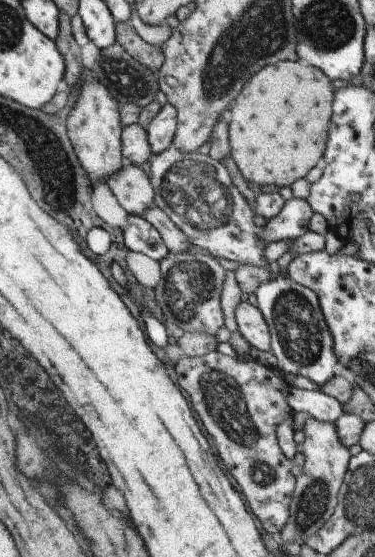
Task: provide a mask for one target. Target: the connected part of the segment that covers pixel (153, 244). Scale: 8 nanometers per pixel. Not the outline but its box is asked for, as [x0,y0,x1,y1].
[122,214,171,261]

